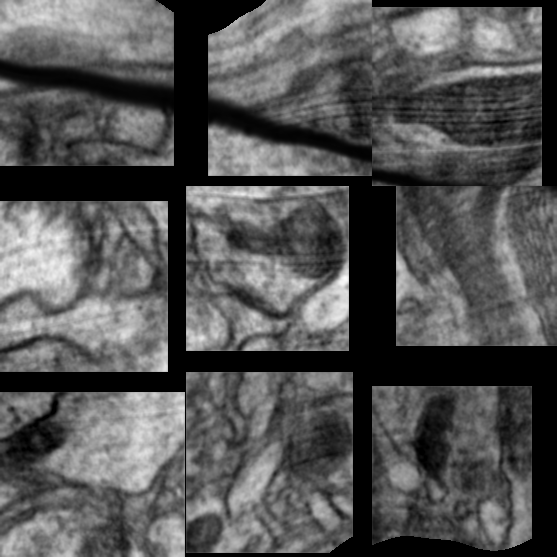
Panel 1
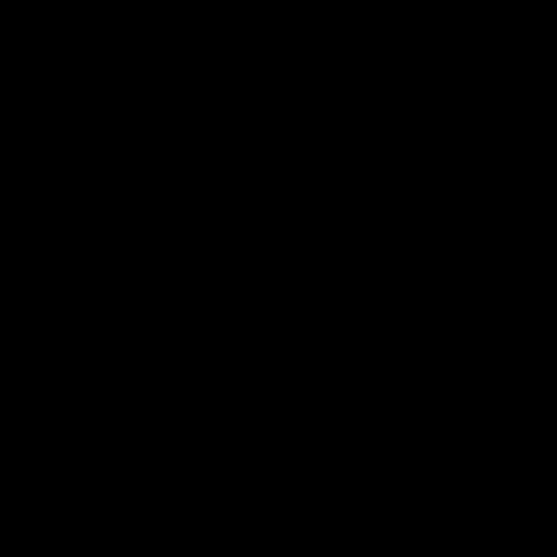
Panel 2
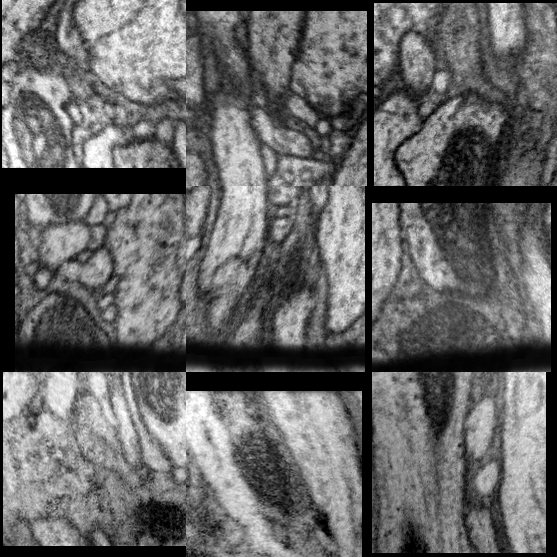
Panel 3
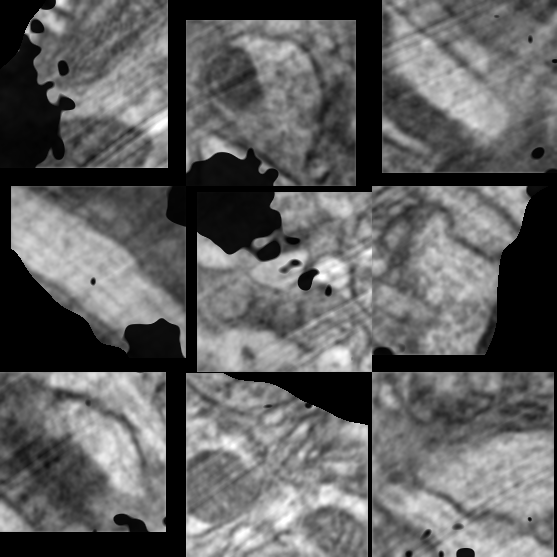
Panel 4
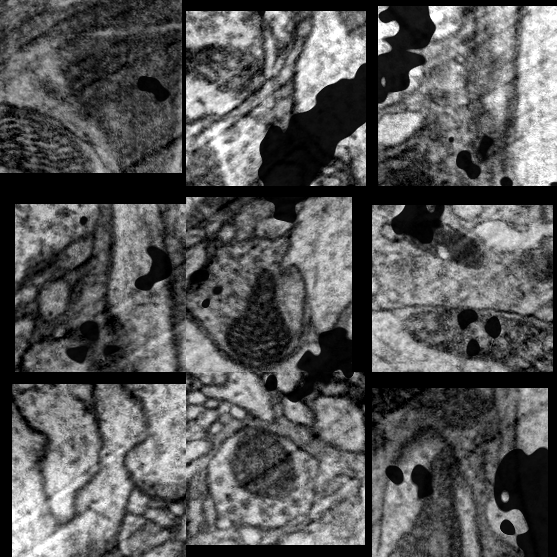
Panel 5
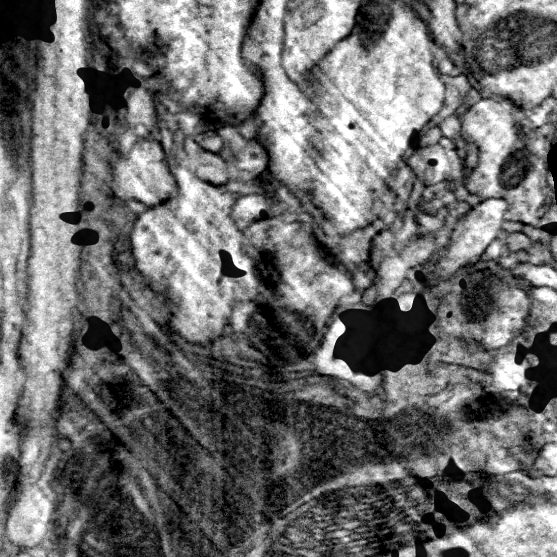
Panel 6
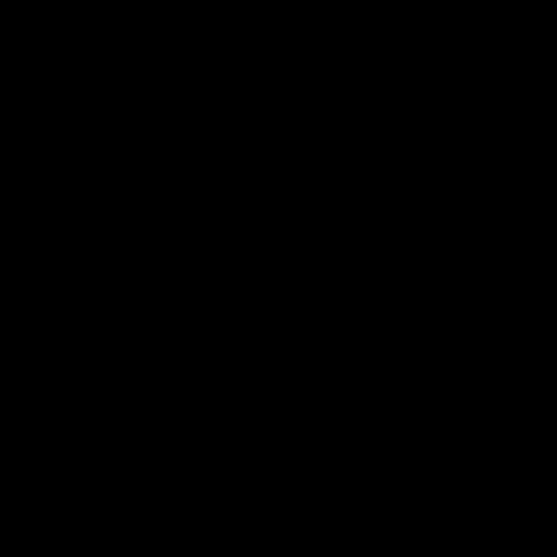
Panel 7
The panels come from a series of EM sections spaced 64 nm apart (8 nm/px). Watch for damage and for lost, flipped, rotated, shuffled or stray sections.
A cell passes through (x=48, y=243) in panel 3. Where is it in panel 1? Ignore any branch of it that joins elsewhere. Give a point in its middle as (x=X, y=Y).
(x=246, y=492)

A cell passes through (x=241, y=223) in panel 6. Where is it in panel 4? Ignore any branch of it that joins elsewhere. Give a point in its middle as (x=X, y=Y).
(x=319, y=166)

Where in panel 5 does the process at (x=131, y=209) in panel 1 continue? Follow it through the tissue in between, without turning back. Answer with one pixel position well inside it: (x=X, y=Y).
(x=171, y=552)

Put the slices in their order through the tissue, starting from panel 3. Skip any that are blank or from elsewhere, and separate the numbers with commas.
3, 4, 5, 1, 6

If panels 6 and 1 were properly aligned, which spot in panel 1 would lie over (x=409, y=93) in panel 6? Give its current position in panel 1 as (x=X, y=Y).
(x=126, y=458)

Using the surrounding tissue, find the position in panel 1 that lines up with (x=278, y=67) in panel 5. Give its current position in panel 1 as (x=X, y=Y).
(x=100, y=512)

